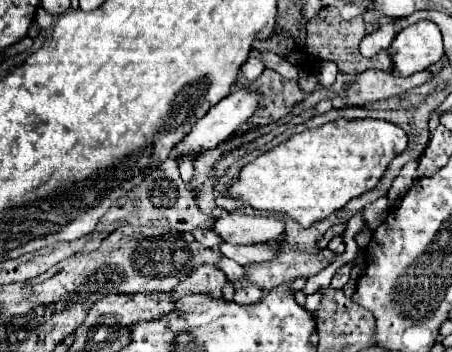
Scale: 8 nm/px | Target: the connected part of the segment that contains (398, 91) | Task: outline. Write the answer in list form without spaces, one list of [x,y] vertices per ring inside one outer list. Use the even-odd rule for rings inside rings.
[[[367,70],[349,86],[345,102],[347,106],[365,106],[367,102],[403,96],[407,90],[429,82],[433,76],[431,70],[421,70],[413,76],[401,76],[395,70]]]

